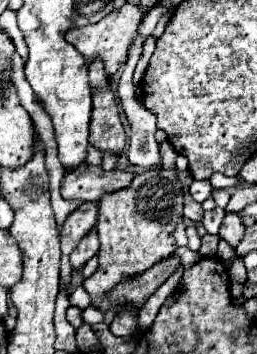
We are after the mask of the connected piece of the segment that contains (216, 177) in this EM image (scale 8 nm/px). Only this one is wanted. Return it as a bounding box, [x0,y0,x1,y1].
[209,174,241,190]

